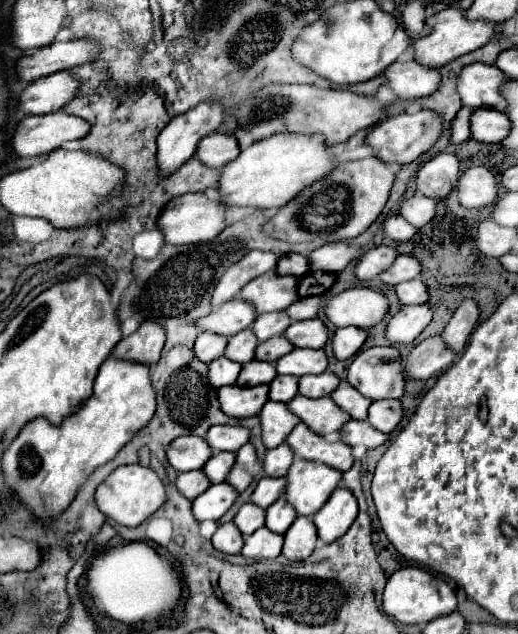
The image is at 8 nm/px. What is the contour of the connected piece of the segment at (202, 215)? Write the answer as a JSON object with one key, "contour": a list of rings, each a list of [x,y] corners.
{"contour":[[[199,193],[181,195],[171,199],[159,215],[159,231],[163,233],[167,245],[191,245],[211,241],[225,229],[225,209],[227,207],[223,207],[223,203],[219,203],[217,199],[209,201]]]}

